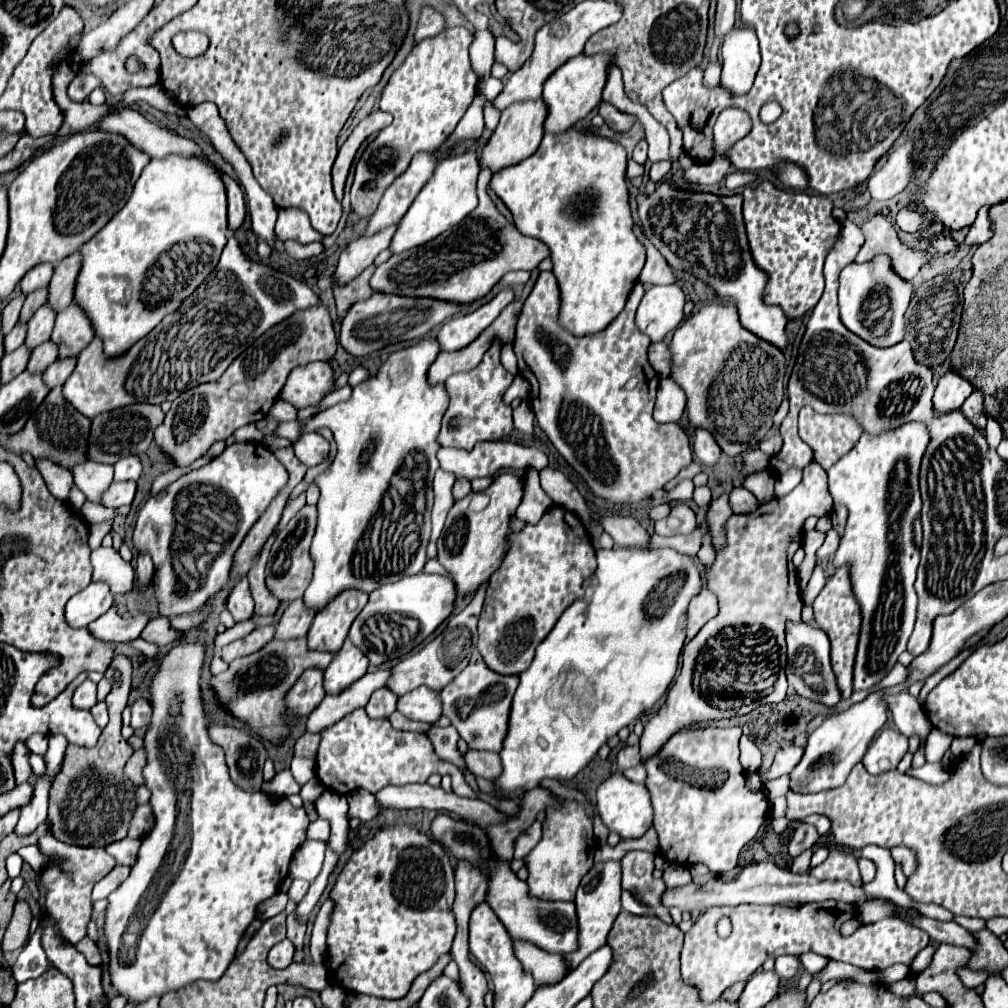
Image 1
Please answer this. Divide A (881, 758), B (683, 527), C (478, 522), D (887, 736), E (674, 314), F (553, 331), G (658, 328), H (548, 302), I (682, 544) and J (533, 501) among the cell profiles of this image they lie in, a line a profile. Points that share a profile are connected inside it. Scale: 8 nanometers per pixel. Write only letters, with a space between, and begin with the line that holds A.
A D
B
C
E G
F H
I
J

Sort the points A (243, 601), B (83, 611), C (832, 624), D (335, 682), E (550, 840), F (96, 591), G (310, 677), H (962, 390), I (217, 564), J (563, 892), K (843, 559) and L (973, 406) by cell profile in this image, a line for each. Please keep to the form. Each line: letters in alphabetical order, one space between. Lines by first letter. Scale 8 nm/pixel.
A
B F
C
D
E J
G
H
I
K
L

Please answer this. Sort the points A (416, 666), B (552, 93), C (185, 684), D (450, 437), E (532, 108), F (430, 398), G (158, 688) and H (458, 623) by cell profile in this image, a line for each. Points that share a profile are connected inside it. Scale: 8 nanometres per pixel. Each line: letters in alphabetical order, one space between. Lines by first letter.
A H
B
C G
D
E
F

